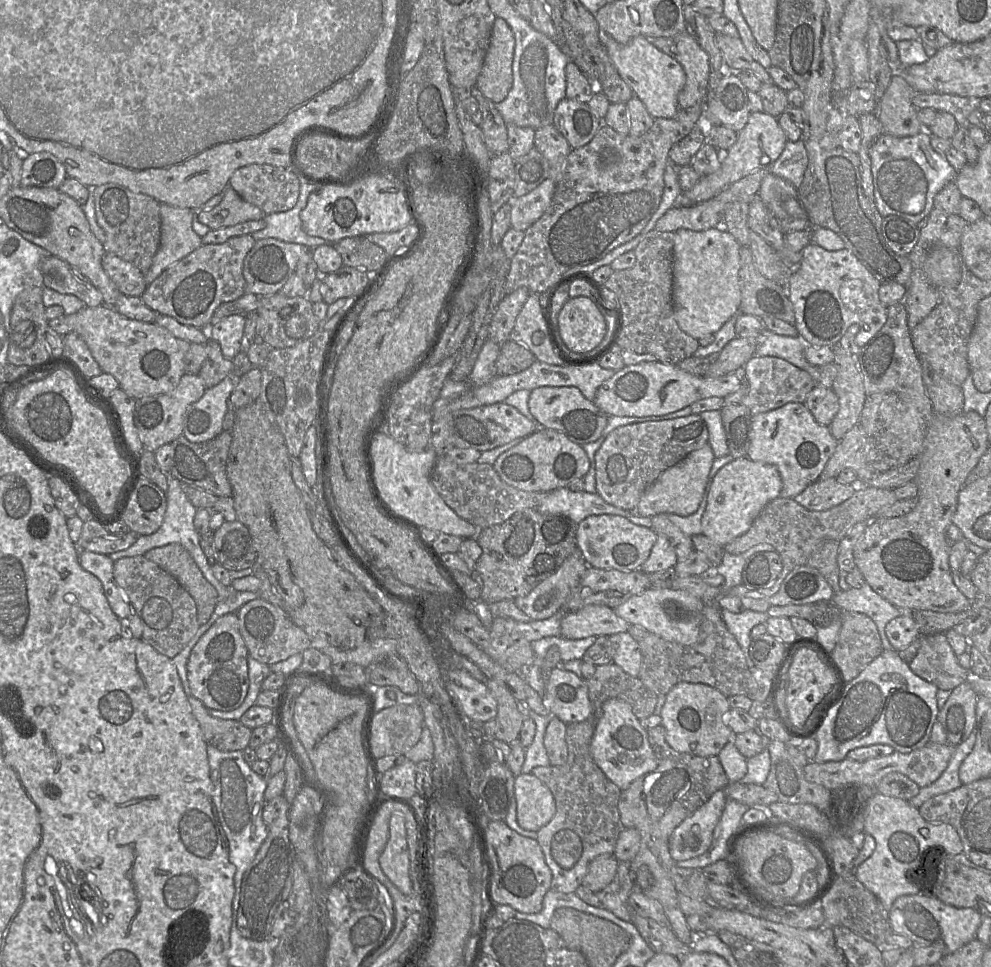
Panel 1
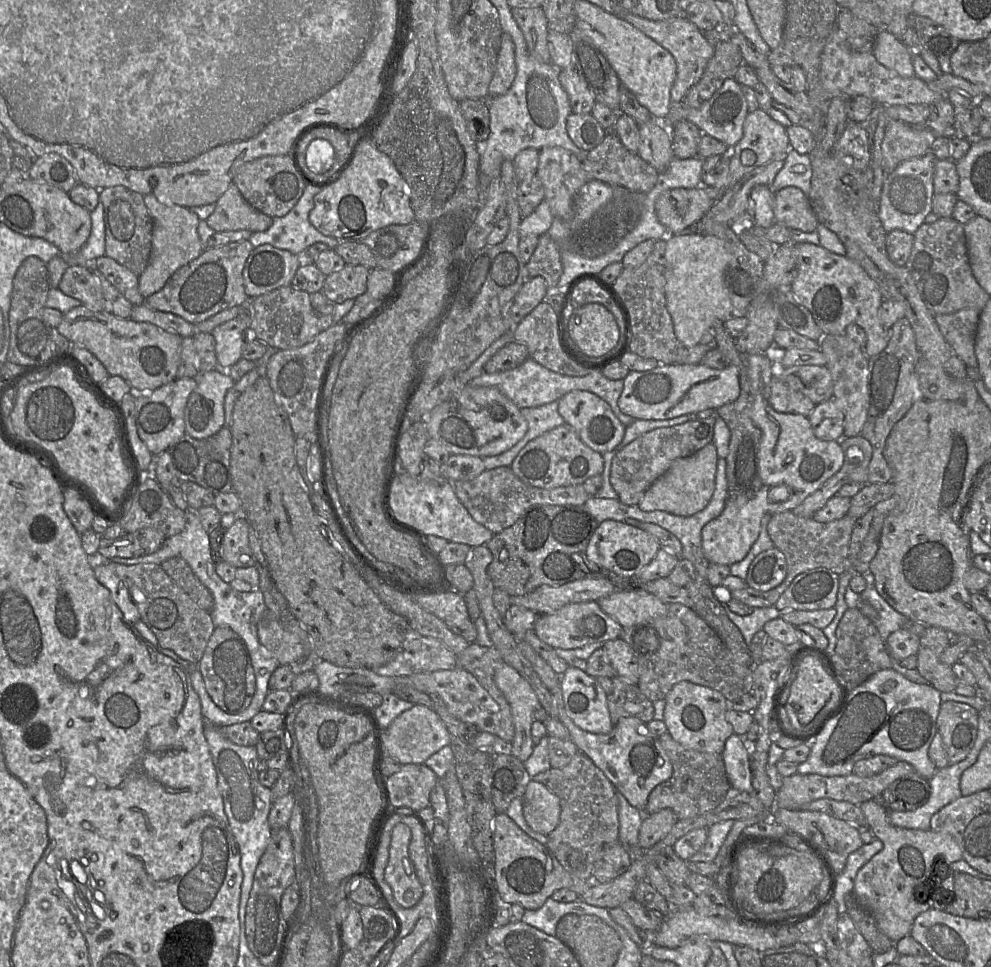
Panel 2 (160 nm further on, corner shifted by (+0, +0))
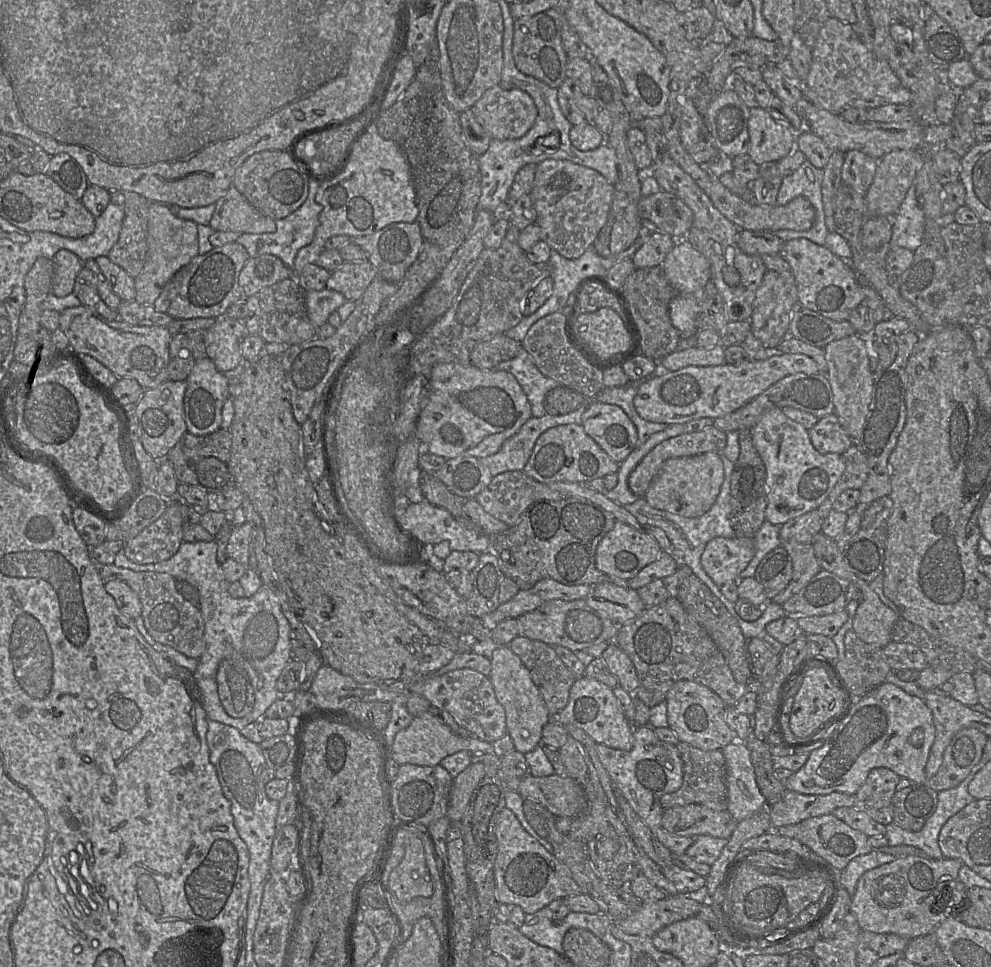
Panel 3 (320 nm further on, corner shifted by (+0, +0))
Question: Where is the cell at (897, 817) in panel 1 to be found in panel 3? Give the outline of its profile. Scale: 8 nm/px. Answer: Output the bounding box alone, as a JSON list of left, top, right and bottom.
[850,856,963,939]

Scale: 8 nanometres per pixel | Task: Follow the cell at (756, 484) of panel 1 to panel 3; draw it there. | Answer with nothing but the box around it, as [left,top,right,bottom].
[701,537,755,587]

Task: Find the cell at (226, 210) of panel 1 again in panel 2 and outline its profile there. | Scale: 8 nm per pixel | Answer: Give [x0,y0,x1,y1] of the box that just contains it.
[205,183,272,232]

